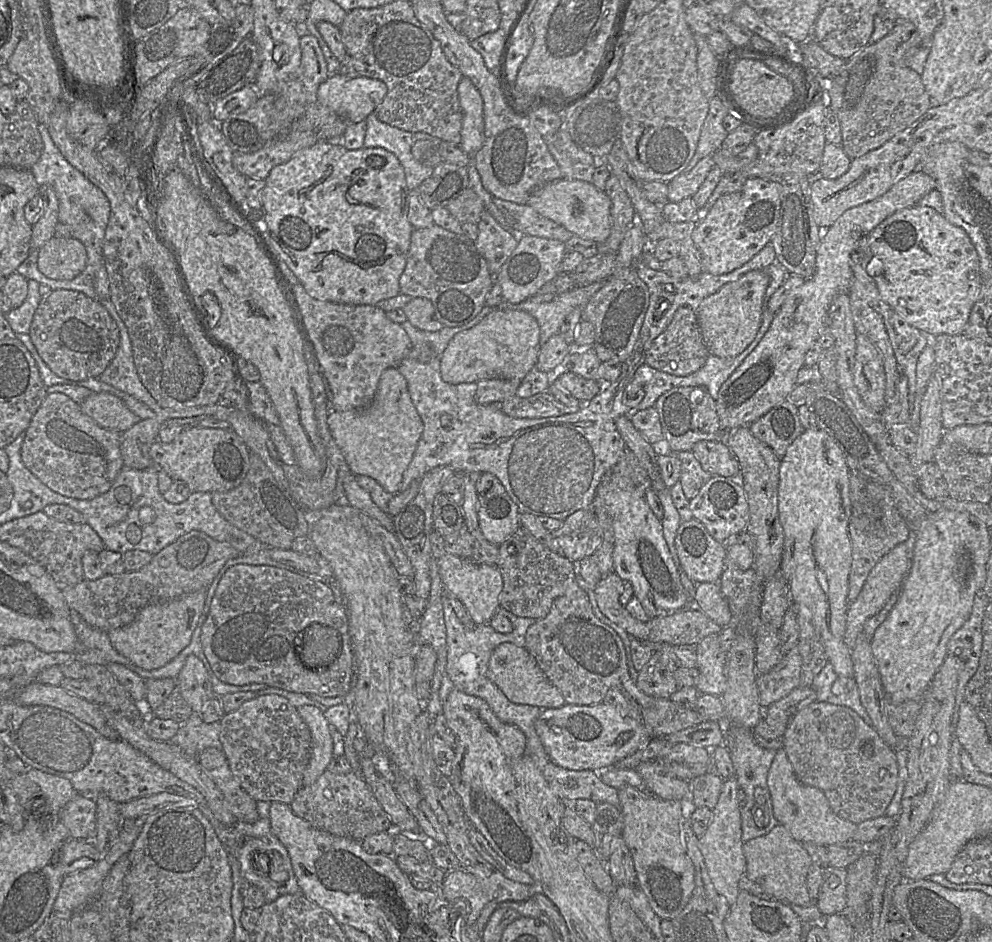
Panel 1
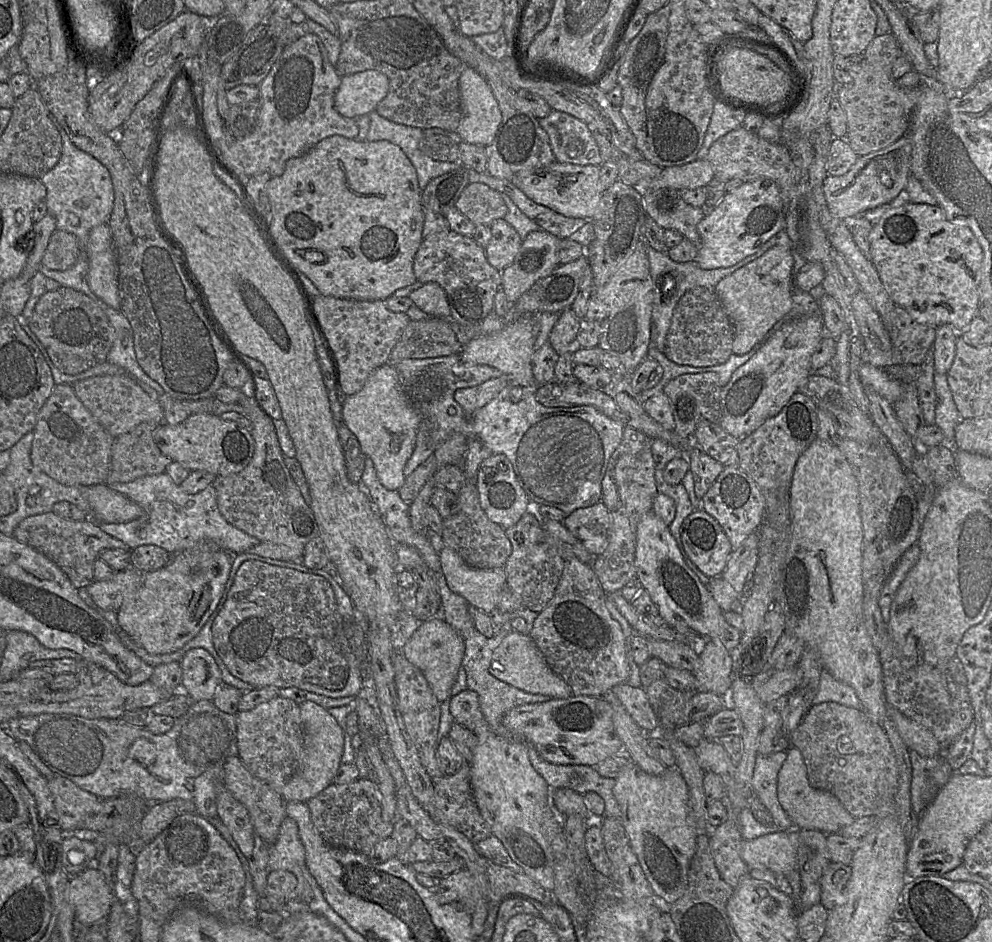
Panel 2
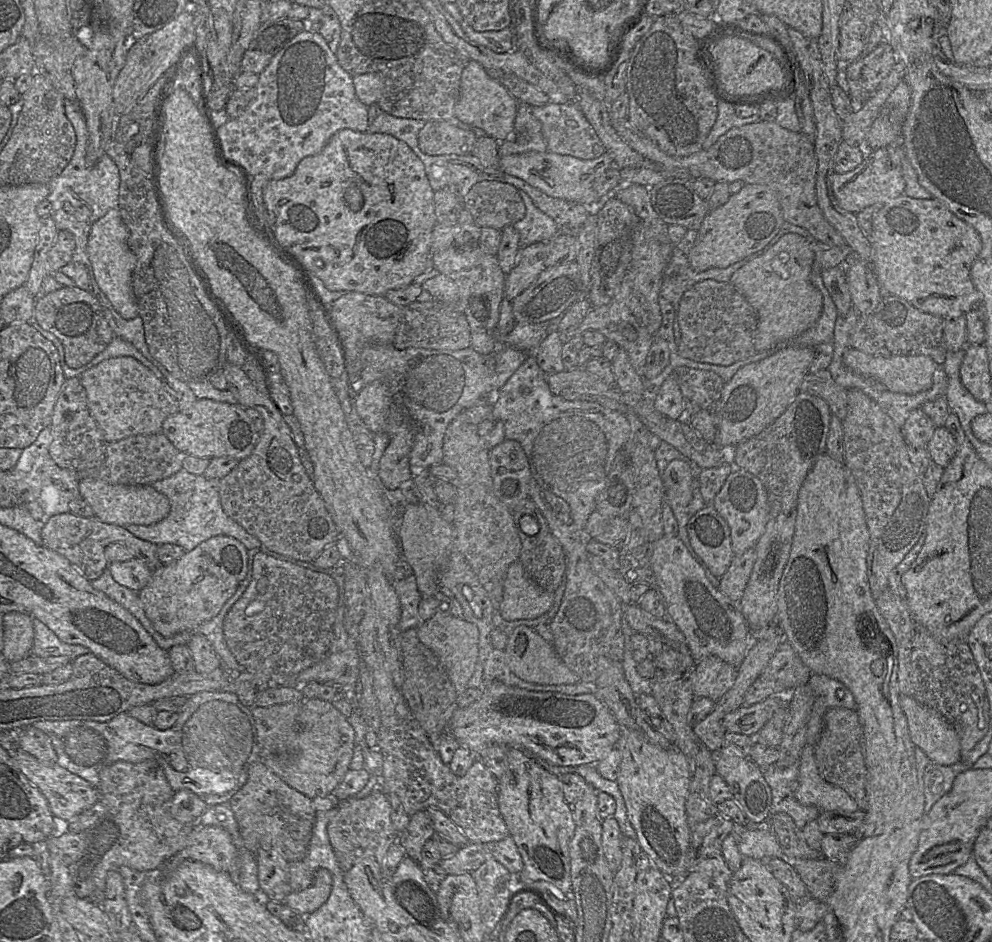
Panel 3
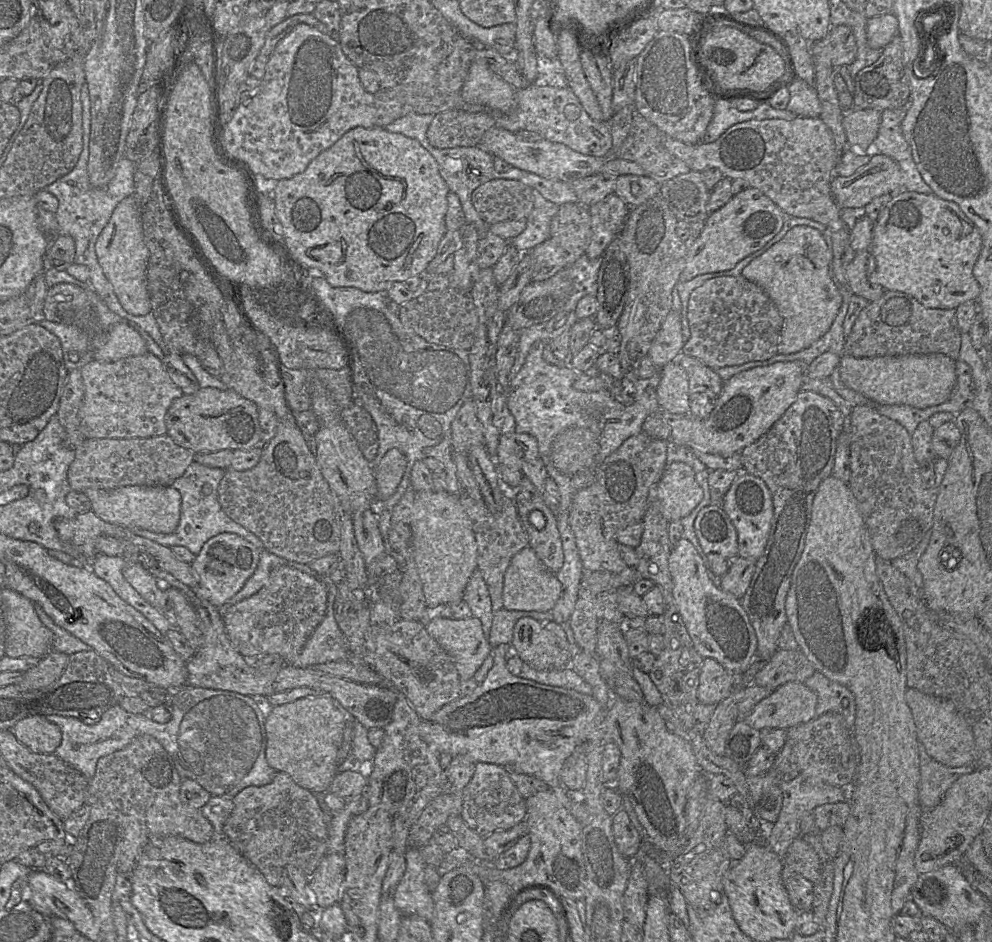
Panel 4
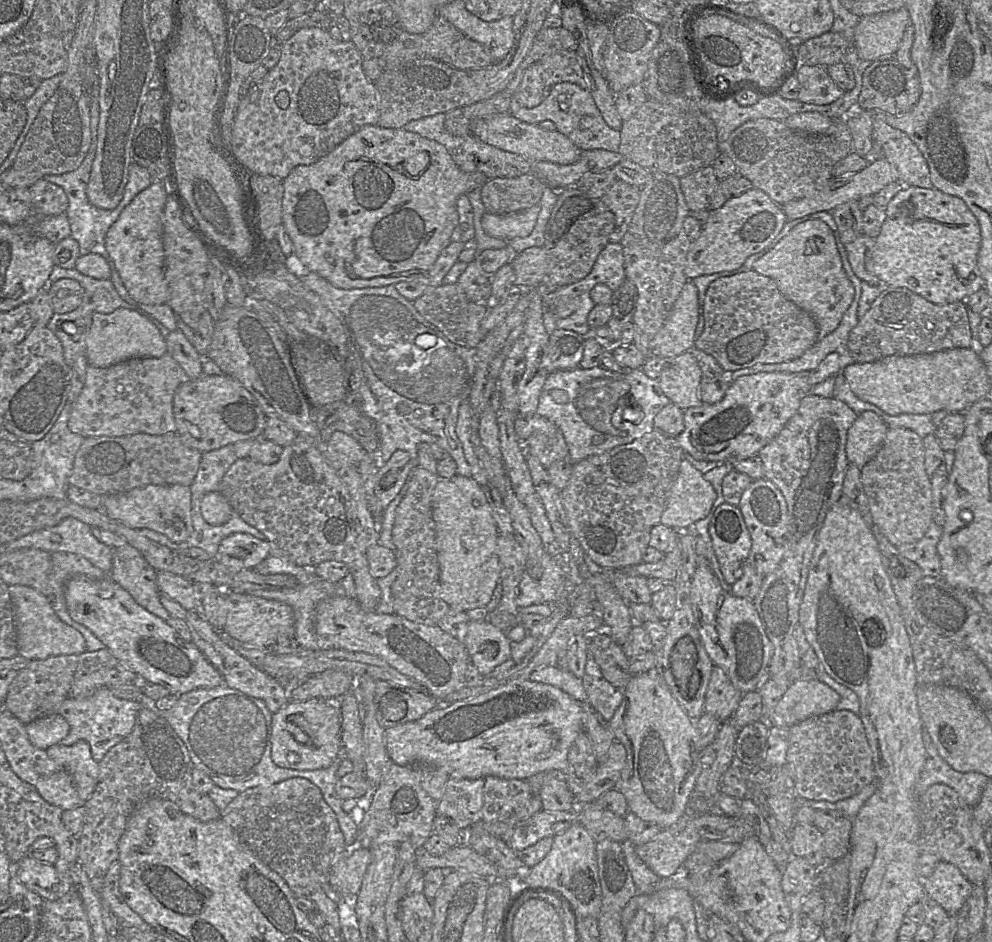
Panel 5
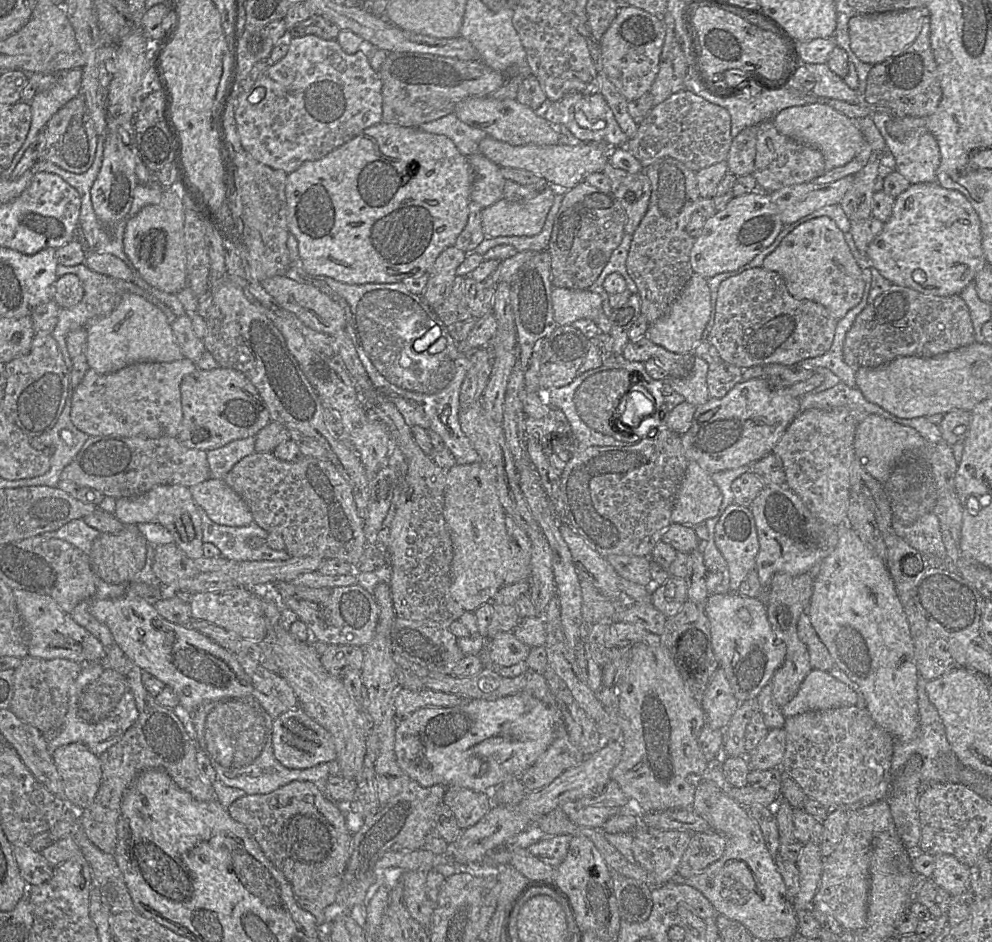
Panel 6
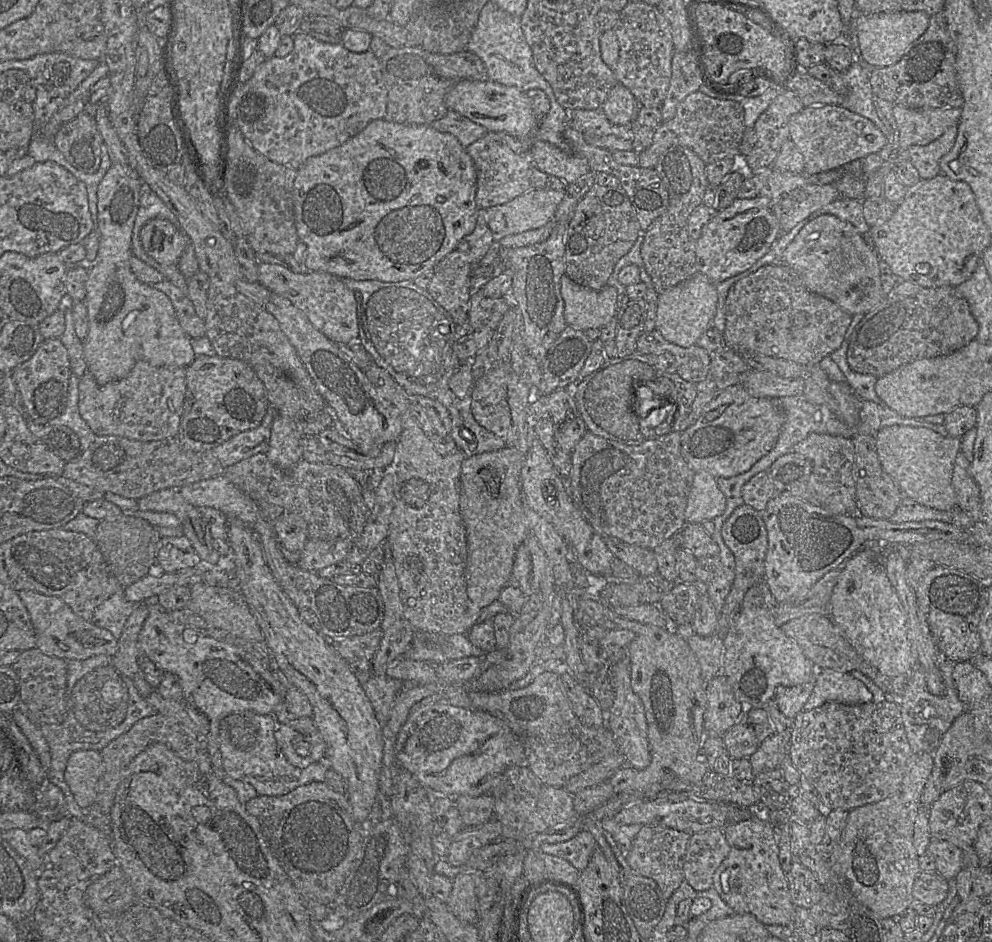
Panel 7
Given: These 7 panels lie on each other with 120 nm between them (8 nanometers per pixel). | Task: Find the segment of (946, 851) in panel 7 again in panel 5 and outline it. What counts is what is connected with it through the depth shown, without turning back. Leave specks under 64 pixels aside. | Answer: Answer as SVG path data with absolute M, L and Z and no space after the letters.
M940 861L933 873L923 880L924 893L939 903L949 915L957 914L970 896L974 885L952 863Z

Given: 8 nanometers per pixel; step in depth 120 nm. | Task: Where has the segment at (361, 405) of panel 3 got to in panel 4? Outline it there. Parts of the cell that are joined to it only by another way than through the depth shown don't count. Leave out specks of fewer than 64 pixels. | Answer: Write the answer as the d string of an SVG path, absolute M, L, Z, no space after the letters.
M397 448L390 449L375 469L378 499L389 499L398 489L407 466L405 455Z

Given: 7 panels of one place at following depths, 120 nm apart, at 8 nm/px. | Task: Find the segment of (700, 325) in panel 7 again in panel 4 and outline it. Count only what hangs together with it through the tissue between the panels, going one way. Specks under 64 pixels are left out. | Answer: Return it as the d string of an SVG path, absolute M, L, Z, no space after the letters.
M671 310L654 338L648 355L658 368L674 361L685 344L682 336L681 311Z

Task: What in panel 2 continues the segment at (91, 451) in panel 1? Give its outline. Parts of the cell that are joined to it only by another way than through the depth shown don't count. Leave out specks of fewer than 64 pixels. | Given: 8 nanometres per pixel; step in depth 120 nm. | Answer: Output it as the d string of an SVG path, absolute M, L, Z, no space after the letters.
M73 384L55 385L37 415L31 461L53 480L66 486L89 487L106 483L115 441L75 394Z

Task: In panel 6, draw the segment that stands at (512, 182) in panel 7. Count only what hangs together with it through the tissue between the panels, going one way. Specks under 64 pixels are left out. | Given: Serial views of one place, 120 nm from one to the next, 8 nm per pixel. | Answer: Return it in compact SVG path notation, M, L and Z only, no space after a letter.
M480 152L466 157L472 169L470 200L486 208L503 199L506 179L501 168Z

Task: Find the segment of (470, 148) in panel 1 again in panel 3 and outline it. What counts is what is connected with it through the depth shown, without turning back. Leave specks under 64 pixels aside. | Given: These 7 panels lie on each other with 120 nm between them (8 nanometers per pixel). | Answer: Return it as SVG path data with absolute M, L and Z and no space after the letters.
M470 60L464 68L460 81L460 94L454 108L455 117L480 129L498 142L506 140L513 132L519 101L498 81L491 78L476 61Z

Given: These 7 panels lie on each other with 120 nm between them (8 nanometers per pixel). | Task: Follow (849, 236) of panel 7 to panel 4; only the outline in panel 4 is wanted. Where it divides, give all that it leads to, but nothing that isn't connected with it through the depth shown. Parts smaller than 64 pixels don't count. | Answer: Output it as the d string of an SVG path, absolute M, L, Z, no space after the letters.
M810 226L791 228L780 241L753 259L742 270L741 276L764 290L783 319L779 354L796 353L822 337L842 305L840 286L832 275L826 241L821 232Z

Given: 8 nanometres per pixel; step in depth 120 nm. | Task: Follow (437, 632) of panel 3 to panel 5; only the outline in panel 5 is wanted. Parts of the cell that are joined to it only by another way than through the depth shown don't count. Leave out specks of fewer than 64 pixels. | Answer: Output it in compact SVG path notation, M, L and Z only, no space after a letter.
M488 620L470 621L466 630L457 635L466 647L469 659L486 676L511 658L511 640Z

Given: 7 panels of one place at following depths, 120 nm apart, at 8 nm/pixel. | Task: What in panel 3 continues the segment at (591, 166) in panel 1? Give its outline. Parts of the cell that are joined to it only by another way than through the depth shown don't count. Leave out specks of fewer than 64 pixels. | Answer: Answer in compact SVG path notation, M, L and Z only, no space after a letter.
M549 101L542 106L532 106L531 111L541 122L542 134L548 151L580 159L595 159L605 153L605 146L575 102L557 104Z

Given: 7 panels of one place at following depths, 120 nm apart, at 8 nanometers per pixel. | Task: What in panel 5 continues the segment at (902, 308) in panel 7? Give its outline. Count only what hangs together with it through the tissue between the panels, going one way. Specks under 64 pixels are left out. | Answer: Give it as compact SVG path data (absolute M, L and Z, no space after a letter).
M887 287L850 331L847 347L856 363L867 363L894 355L969 348L971 338L965 302L934 304L907 288Z

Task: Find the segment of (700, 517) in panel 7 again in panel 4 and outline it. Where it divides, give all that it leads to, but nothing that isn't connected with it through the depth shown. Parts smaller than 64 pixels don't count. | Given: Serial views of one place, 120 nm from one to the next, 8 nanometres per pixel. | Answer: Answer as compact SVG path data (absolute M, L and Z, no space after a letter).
M684 462L668 465L657 485L657 499L667 521L681 520L703 499L695 472Z

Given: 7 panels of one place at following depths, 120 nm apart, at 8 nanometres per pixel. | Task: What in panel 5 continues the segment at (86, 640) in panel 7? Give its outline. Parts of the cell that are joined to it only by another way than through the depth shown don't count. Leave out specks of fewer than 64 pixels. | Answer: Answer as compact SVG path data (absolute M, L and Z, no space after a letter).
M10 585L8 591L14 613L19 656L31 661L59 655L80 655L86 651L83 635L58 617L48 597L23 585Z

